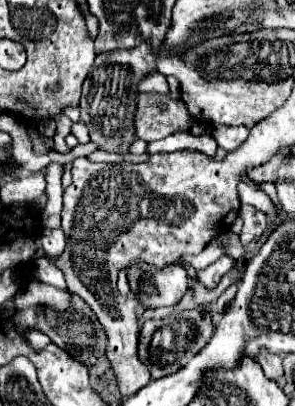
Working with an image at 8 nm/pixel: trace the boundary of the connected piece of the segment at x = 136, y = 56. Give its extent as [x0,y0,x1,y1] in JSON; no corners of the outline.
[80,43,154,153]

